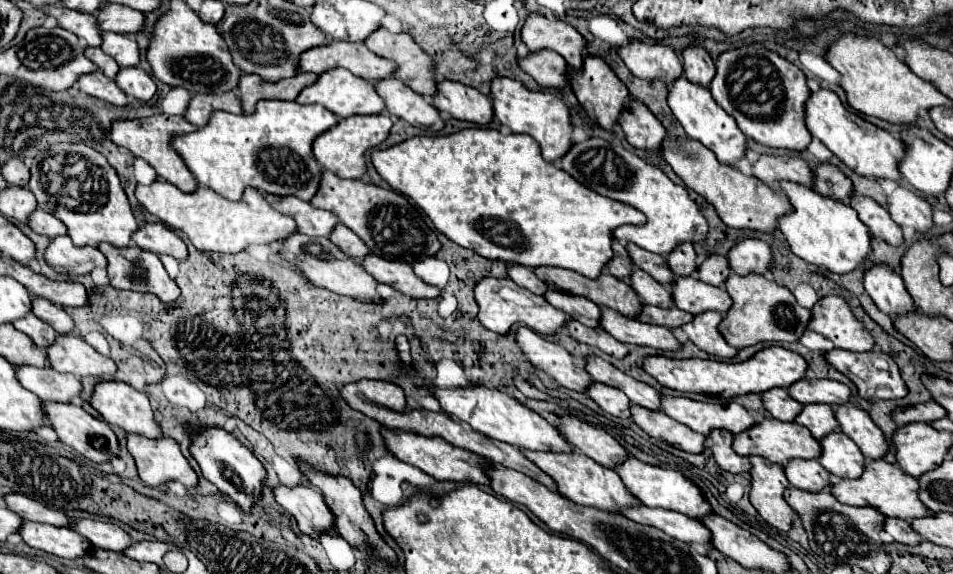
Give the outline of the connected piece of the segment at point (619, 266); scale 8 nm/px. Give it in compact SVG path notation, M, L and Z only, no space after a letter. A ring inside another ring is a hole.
M617 239L613 241L613 251L615 251L615 255L613 255L613 259L609 261L607 269L609 269L609 273L611 273L613 277L617 277L617 279L627 279L627 277L633 273L633 261L631 261L629 253L625 251L625 247L619 245Z

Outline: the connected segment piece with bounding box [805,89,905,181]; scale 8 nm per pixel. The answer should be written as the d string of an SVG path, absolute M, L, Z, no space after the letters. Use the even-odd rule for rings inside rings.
M819 89L809 95L805 103L805 125L813 137L825 143L827 149L833 151L855 173L865 177L887 177L899 181L901 173L897 169L897 163L905 155L903 141L891 137L887 131L847 111L847 107L839 101L837 93L833 93L831 89Z

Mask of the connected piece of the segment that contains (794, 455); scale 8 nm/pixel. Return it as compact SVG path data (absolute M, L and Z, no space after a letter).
M773 417L761 419L761 423L751 427L749 431L735 435L733 449L739 455L759 455L769 459L771 463L781 463L781 465L789 463L791 459L817 459L817 455L821 455L821 443L815 441L815 437L809 435L809 431L805 431L805 427L797 423L781 423Z

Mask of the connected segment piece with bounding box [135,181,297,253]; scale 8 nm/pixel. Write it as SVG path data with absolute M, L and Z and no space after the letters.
M155 181L151 185L137 185L135 197L151 215L155 215L167 227L183 231L199 251L241 253L249 245L283 243L287 235L297 231L297 223L291 217L285 217L283 213L275 211L267 203L265 195L257 189L247 189L243 201L233 203L205 187L199 187L195 193L183 193L167 181Z

